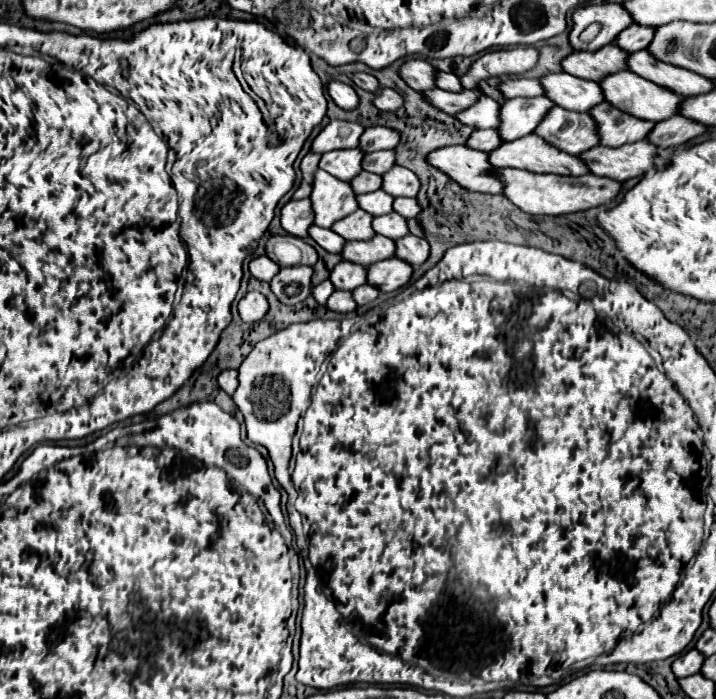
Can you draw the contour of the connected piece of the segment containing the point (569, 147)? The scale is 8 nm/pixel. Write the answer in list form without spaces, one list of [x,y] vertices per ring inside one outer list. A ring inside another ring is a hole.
[[[558,106],[548,110],[548,114],[536,126],[534,134],[546,140],[550,146],[560,148],[562,152],[568,152],[572,156],[598,146],[592,118],[588,114],[570,112]]]

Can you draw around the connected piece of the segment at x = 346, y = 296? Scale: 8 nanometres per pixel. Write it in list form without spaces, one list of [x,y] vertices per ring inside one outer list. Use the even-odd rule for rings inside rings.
[[[332,292],[326,302],[326,308],[334,312],[352,312],[356,308],[356,302],[352,300],[350,292]]]

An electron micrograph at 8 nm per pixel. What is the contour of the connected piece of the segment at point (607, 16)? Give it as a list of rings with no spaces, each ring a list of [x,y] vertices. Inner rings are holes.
[[[592,4],[592,6],[580,6],[572,14],[572,30],[570,30],[570,46],[574,50],[598,50],[606,44],[612,44],[616,36],[632,24],[632,18],[620,4]],[[588,24],[600,24],[600,32],[594,40],[582,42],[580,34]]]

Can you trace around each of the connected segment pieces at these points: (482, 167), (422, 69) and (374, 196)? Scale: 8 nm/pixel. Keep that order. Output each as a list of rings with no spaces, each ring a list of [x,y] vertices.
[[[444,146],[426,156],[426,162],[444,172],[450,180],[470,192],[500,194],[500,184],[488,176],[492,172],[486,152],[468,146]]]
[[[406,60],[398,72],[400,72],[400,78],[416,92],[434,88],[436,70],[424,60]]]
[[[368,192],[364,196],[356,196],[358,208],[368,212],[370,216],[382,216],[382,214],[390,214],[392,212],[392,196],[388,196],[386,192]]]

